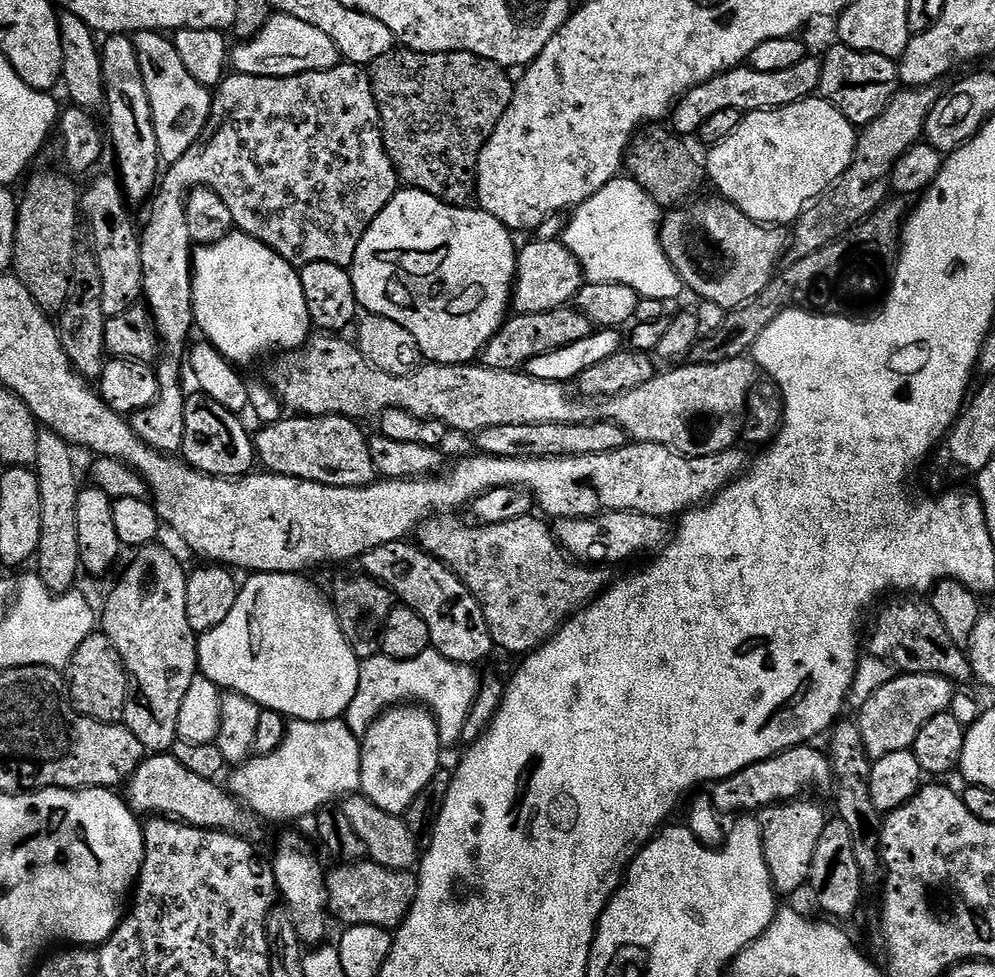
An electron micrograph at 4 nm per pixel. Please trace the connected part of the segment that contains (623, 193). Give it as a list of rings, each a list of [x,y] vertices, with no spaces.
[[[617,178],[606,182],[606,186],[602,186],[602,190],[598,190],[586,202],[579,204],[567,217],[562,242],[580,263],[580,269],[584,271],[587,283],[610,282],[630,286],[630,290],[634,290],[645,300],[671,302],[671,300],[679,298],[680,292],[685,291],[685,286],[680,280],[680,275],[674,270],[670,258],[666,258],[666,254],[662,250],[661,219],[662,209],[655,204],[654,198],[649,196],[636,180]]]

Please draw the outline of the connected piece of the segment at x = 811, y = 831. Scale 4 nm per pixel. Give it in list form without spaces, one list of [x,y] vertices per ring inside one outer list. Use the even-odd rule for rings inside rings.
[[[812,798],[789,800],[787,804],[771,804],[758,813],[762,834],[762,854],[766,858],[766,870],[770,870],[772,887],[781,897],[792,896],[808,883],[810,866],[814,862],[814,849],[826,823],[826,815]]]

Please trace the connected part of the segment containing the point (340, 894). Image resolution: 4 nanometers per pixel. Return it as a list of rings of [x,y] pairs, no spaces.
[[[361,858],[344,862],[326,876],[328,906],[331,915],[341,920],[341,925],[378,926],[395,930],[410,914],[414,898],[420,889],[417,877],[411,871],[399,872],[378,866],[372,860]]]

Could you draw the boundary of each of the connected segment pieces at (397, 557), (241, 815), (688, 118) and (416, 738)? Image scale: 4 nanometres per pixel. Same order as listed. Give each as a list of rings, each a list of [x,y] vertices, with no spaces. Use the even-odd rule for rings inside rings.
[[[407,539],[395,540],[361,556],[358,564],[364,567],[363,575],[390,589],[403,607],[414,610],[414,614],[418,614],[418,618],[430,626],[433,649],[454,663],[479,666],[494,652],[490,626],[486,626],[482,606],[442,561],[435,560],[415,543],[408,543],[412,542]]]
[[[170,754],[149,755],[138,770],[126,781],[126,803],[133,812],[145,817],[166,816],[179,818],[195,828],[213,828],[215,832],[230,832],[233,836],[247,837],[248,828],[258,824],[257,817],[246,811],[244,804],[232,795],[227,787],[215,780],[198,778]]]
[[[806,58],[798,62],[798,66],[790,66],[790,70],[774,70],[774,74],[766,74],[762,70],[754,70],[747,66],[719,72],[714,78],[685,92],[676,101],[670,112],[671,131],[681,138],[695,137],[702,122],[718,114],[718,110],[736,108],[742,114],[765,112],[771,108],[785,108],[799,100],[815,97],[822,78],[822,63],[819,59],[812,59]]]
[[[395,706],[383,711],[360,740],[360,792],[378,810],[403,817],[410,802],[442,766],[442,745],[432,713],[423,706]]]

